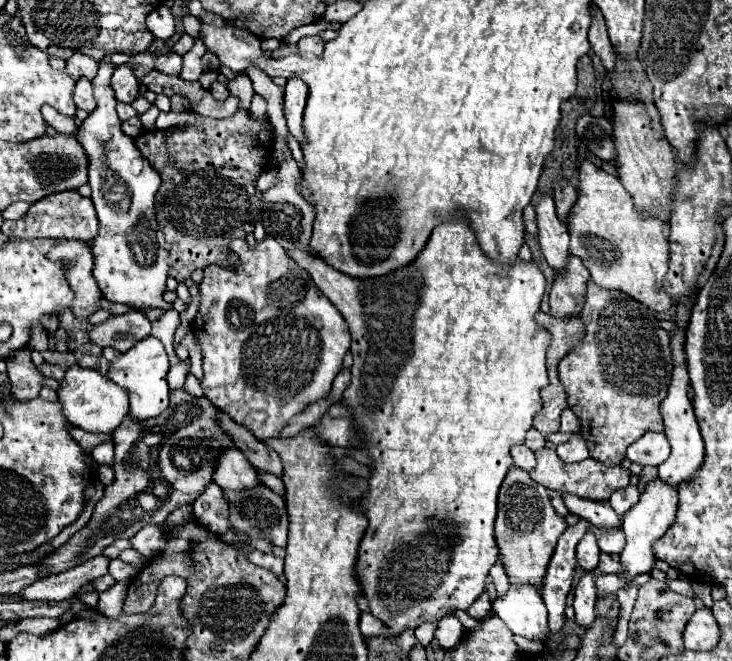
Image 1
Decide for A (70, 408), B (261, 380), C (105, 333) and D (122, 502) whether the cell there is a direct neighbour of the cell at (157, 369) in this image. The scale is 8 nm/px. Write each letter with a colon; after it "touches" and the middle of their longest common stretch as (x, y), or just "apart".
A: touches (121, 387)
B: apart
C: touches (135, 344)
D: touches (156, 415)

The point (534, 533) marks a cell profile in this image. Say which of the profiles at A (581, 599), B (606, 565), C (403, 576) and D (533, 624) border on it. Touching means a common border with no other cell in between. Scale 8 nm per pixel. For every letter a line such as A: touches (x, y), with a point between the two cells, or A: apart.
A: apart
B: apart
C: touches (496, 513)
D: touches (525, 583)

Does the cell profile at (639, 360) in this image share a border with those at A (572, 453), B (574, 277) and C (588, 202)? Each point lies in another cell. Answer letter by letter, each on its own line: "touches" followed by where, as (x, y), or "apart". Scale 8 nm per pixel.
A: touches (586, 443)
B: touches (584, 297)
C: touches (624, 292)

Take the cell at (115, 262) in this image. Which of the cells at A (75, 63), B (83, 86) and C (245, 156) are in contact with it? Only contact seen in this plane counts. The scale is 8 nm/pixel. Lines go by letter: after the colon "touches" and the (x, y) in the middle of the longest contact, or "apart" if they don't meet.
A: touches (97, 72)
B: touches (93, 96)
C: touches (154, 203)

